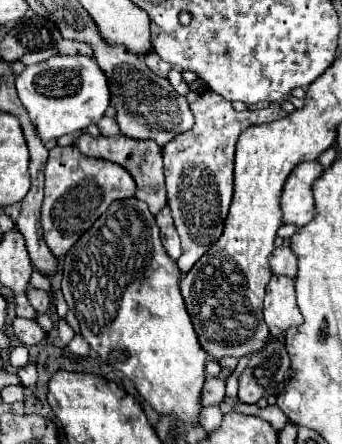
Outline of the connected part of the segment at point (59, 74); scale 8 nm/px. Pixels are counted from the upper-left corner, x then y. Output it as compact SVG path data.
M50 56L44 62L26 66L22 74L16 76L16 90L20 102L26 106L30 120L40 136L48 142L64 134L80 132L90 124L98 124L110 106L110 88L106 74L98 68L96 60L90 56Z

